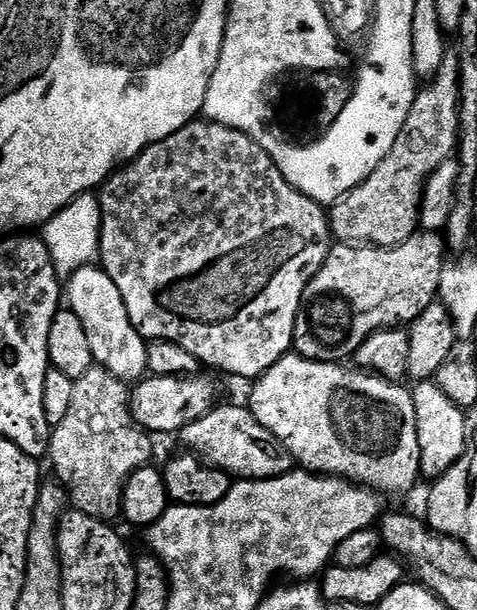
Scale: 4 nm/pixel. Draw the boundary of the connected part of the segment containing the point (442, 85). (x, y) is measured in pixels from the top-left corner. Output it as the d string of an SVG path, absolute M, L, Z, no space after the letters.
M447 56L440 64L437 74L429 79L414 95L414 103L408 112L408 120L404 120L404 128L400 128L400 136L396 136L396 144L384 160L356 188L352 188L344 196L340 196L329 207L330 233L339 243L361 244L363 246L399 246L404 240L419 233L420 223L418 213L422 207L422 188L425 186L430 174L444 160L454 158L458 145L458 59Z

